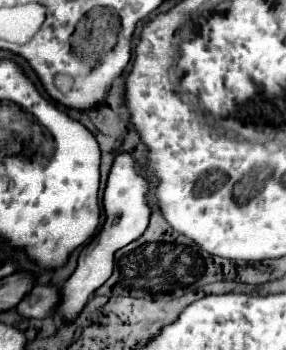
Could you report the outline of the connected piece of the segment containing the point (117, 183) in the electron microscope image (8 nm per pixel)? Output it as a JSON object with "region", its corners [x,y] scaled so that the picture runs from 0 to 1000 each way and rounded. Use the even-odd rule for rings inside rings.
{"region":[[[451,434],[416,440],[416,451],[402,451],[388,491],[381,491],[367,549],[360,549],[360,600],[367,600],[360,651],[339,669],[339,680],[325,680],[283,714],[283,726],[269,737],[269,771],[248,783],[248,794],[213,823],[213,869],[199,886],[213,909],[262,909],[262,897],[276,897],[276,886],[297,874],[304,851],[353,811],[367,811],[367,800],[388,789],[402,720],[416,709],[444,703],[451,691],[465,691],[472,680],[486,680],[514,657],[521,623],[528,623],[528,589],[521,589],[521,566],[514,566],[521,514],[507,503],[479,503],[479,474],[493,474],[493,463]],[[409,611],[416,611],[416,629],[402,629]]]}

